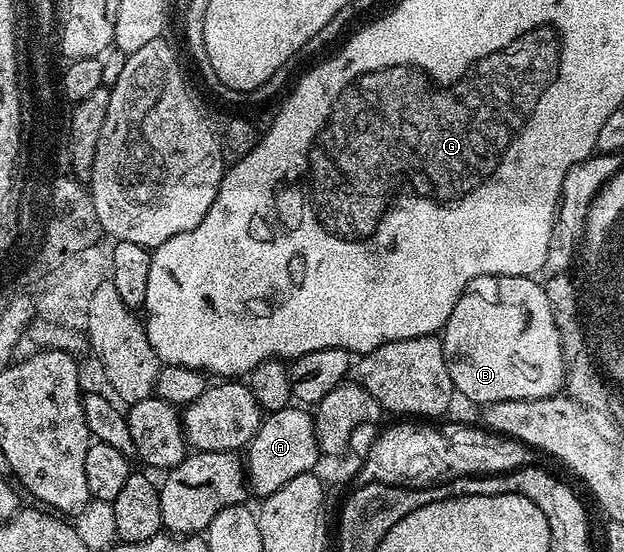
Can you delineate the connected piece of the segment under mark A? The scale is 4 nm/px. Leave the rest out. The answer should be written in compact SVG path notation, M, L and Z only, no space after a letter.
M291 406L269 413L260 423L260 428L249 442L244 456L251 493L258 495L258 498L271 496L297 475L315 471L321 455L314 417L307 409Z

